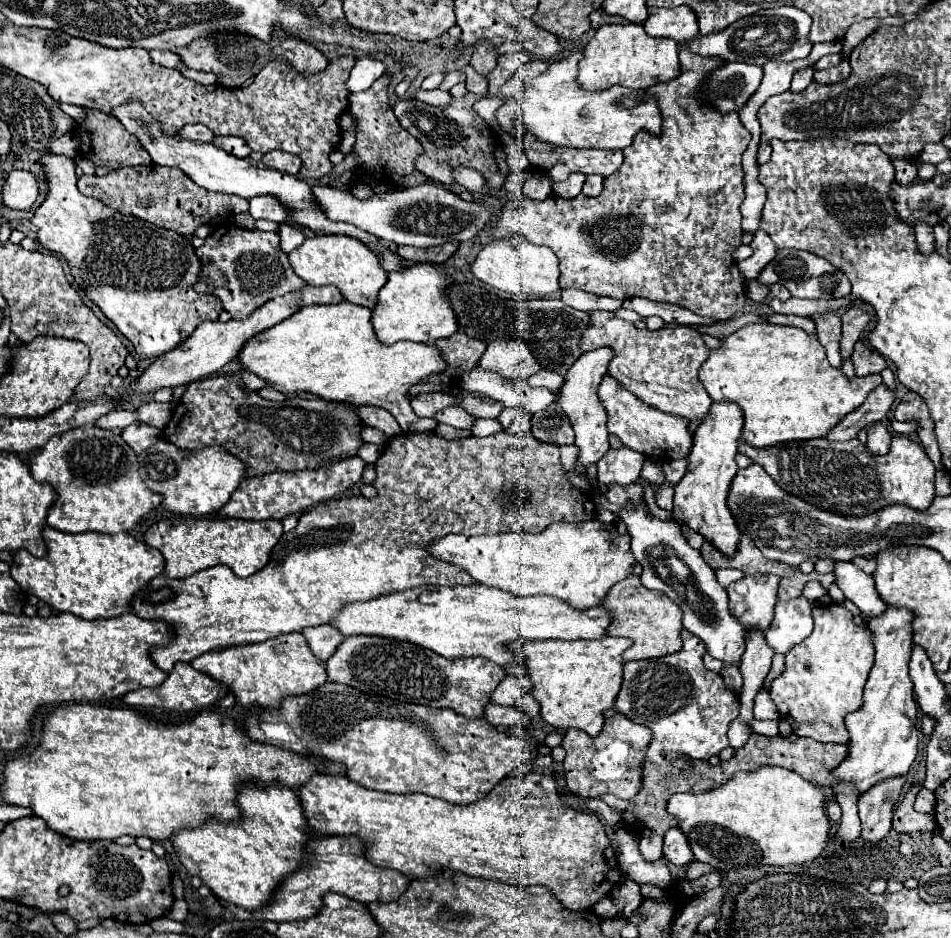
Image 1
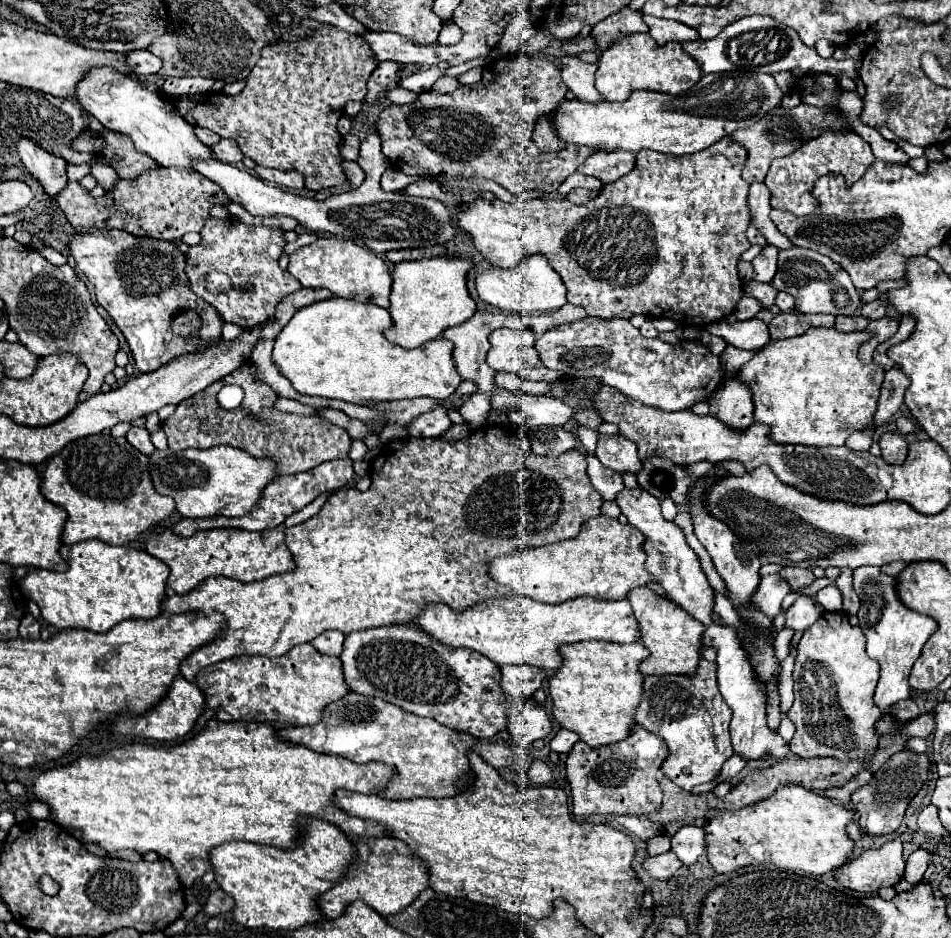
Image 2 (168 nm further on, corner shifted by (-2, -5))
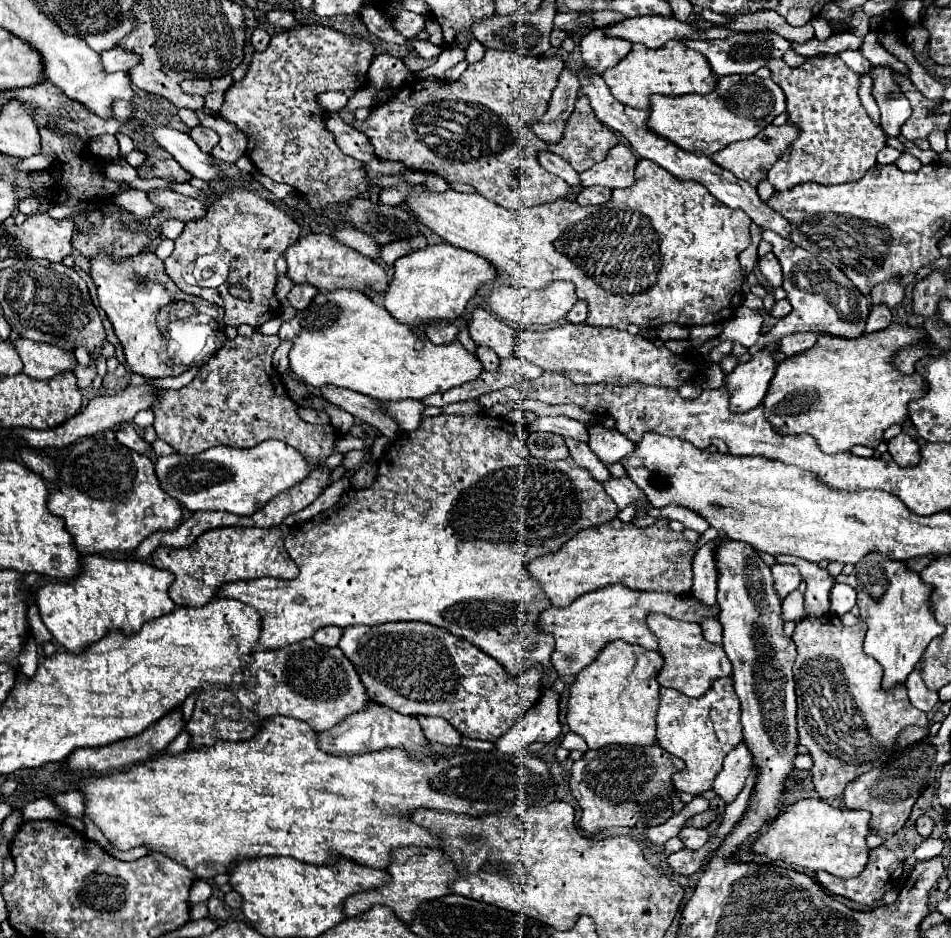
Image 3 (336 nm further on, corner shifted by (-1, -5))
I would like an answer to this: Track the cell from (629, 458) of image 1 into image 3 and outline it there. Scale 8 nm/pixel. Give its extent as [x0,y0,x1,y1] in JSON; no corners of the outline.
[588,424,636,464]

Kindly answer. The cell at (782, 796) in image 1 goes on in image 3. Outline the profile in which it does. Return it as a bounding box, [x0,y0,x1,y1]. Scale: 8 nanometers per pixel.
[750,798,870,878]

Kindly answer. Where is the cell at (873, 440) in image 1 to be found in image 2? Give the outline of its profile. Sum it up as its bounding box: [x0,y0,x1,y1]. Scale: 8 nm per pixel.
[879,432,909,464]

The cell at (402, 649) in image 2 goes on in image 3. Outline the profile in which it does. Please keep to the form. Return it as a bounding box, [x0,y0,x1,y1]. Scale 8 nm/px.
[338,622,542,742]

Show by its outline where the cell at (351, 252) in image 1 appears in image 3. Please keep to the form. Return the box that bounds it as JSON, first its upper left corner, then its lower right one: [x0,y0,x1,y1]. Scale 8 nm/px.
[286,234,388,298]

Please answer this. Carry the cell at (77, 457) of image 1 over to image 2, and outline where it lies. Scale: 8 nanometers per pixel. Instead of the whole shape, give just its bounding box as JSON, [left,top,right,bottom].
[41,432,175,546]

